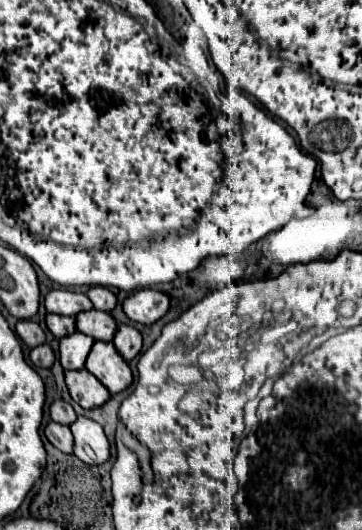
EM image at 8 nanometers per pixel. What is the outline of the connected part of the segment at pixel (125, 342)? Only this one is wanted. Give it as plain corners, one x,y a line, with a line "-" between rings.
122,325
118,327
112,343
118,349
118,353
124,357
124,361
132,361
142,349
142,335
138,329
130,325

